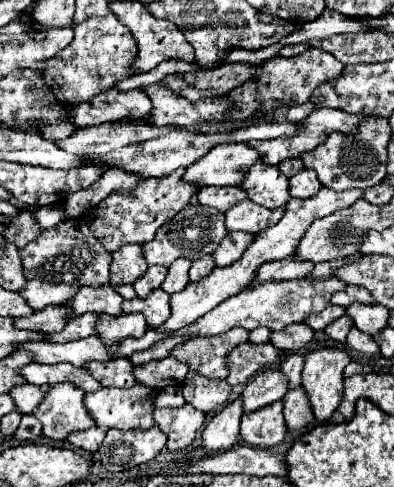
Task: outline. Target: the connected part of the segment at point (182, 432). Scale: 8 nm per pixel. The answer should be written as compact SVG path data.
M186 403L178 409L156 409L154 421L168 435L166 447L170 451L178 451L186 449L194 441L196 431L204 423L204 413Z

